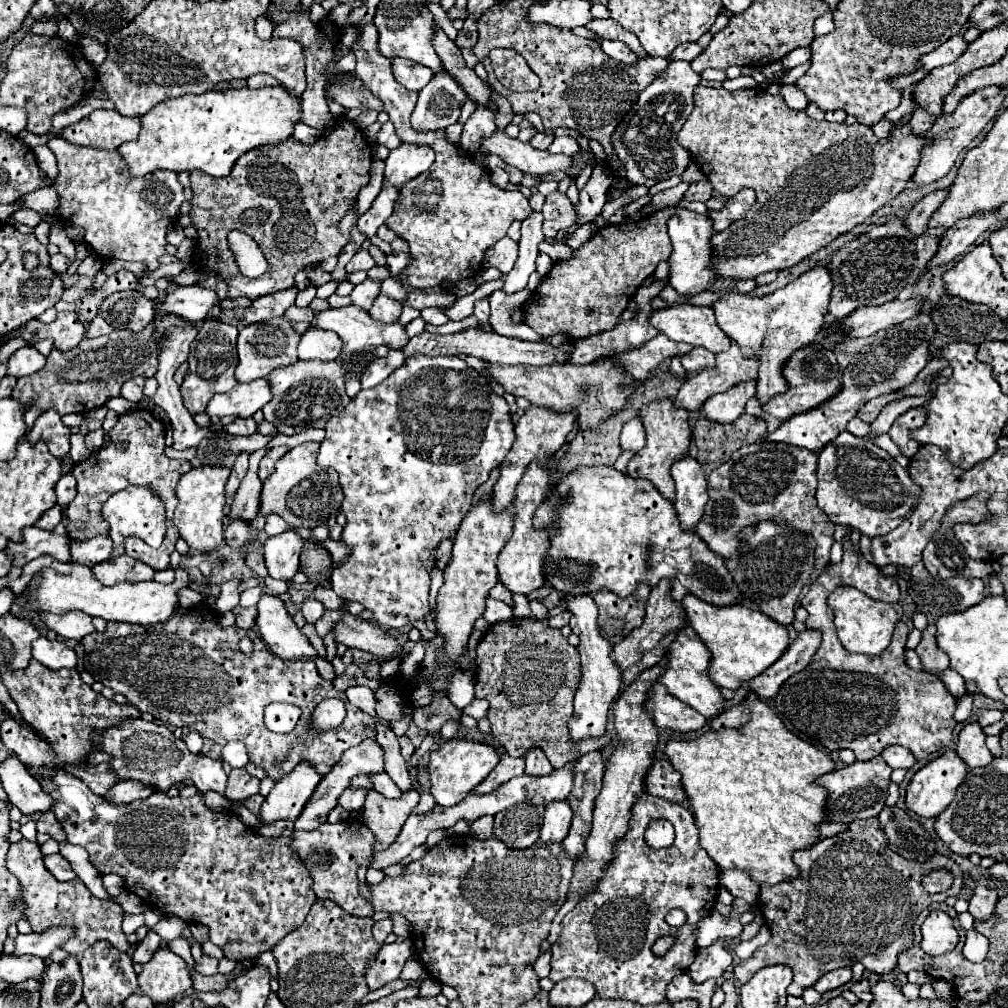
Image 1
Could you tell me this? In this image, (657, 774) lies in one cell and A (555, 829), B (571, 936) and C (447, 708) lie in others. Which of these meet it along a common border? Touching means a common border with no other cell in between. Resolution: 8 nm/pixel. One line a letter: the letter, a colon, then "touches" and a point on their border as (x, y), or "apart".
A: apart
B: touches (664, 798)
C: apart

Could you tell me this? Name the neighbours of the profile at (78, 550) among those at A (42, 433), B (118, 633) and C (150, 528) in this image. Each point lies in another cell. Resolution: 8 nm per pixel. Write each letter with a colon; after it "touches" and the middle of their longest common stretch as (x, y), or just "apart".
A: apart
B: apart
C: touches (112, 544)

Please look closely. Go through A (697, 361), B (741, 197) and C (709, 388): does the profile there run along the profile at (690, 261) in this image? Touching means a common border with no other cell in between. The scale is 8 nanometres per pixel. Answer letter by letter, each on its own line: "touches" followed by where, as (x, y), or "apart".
A: apart
B: touches (712, 222)
C: apart

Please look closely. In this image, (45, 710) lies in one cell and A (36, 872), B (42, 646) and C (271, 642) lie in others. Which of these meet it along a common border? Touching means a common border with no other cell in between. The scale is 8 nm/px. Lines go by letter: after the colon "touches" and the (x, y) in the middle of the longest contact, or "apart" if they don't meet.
A: apart
B: touches (52, 668)
C: apart

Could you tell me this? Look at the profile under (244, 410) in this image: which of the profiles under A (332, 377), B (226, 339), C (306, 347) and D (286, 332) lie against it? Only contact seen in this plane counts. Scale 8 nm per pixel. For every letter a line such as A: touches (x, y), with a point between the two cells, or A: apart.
A: touches (272, 394)
B: touches (218, 394)
C: apart
D: touches (253, 381)

